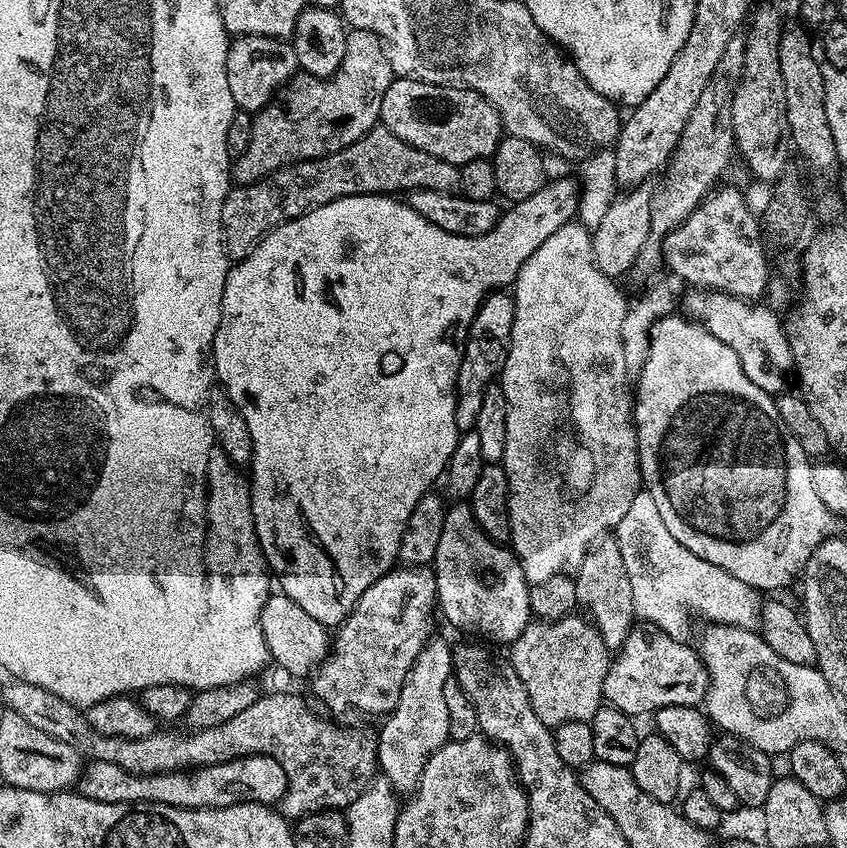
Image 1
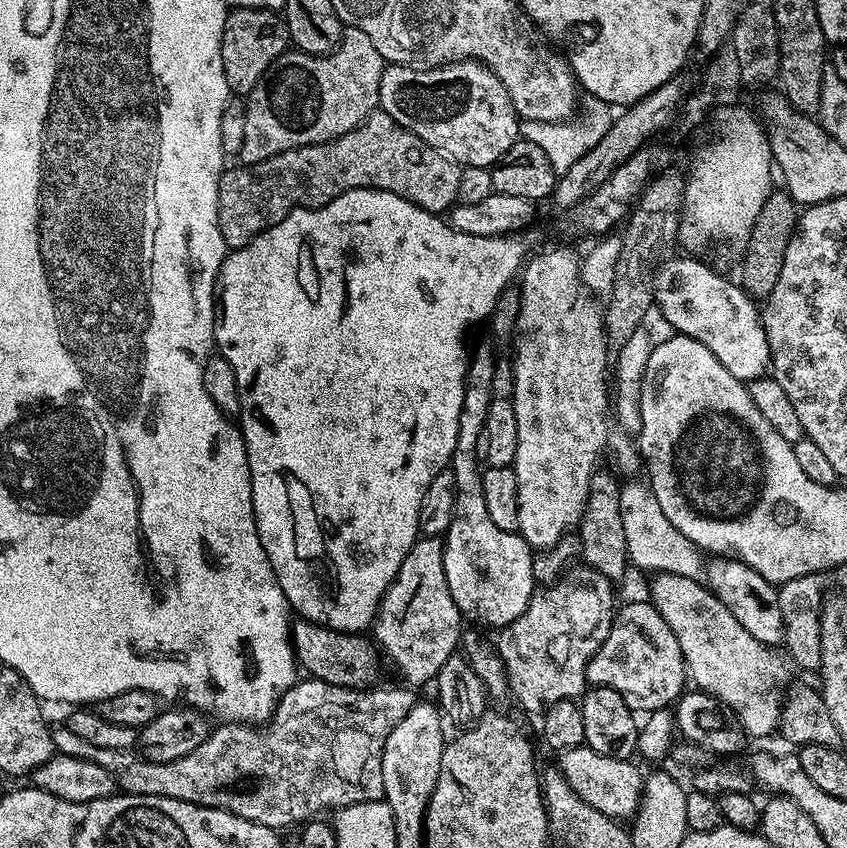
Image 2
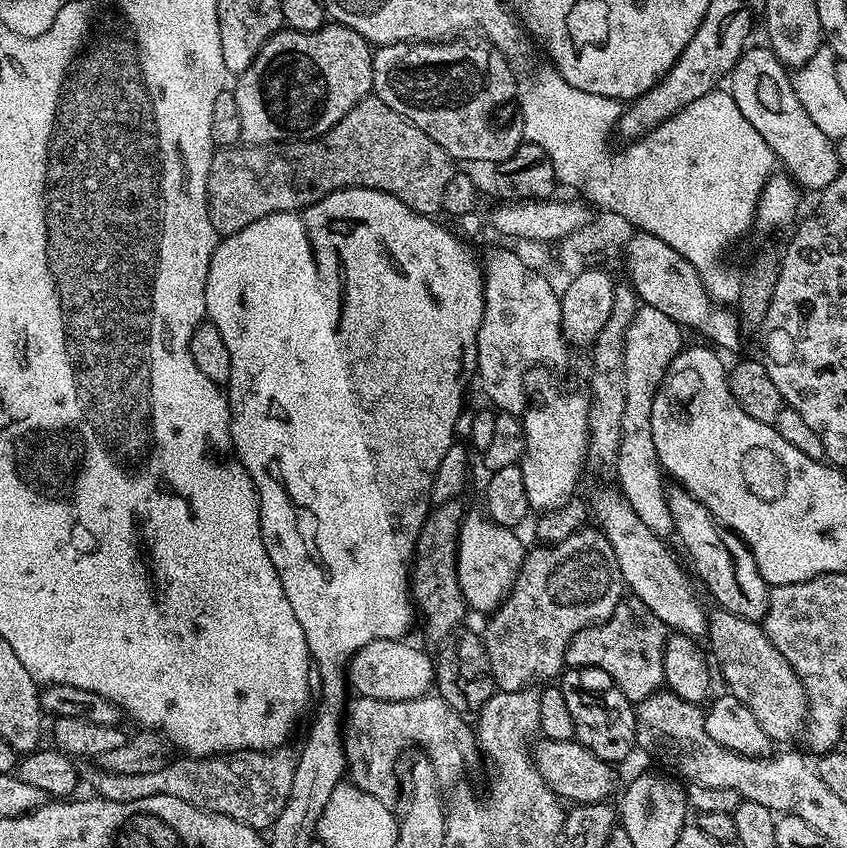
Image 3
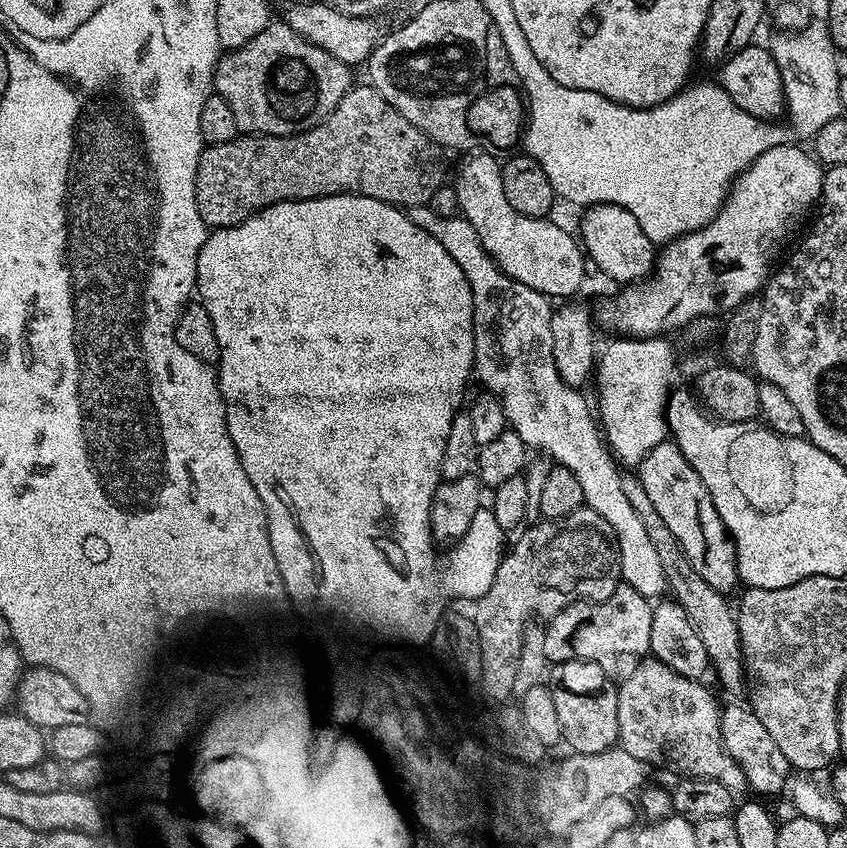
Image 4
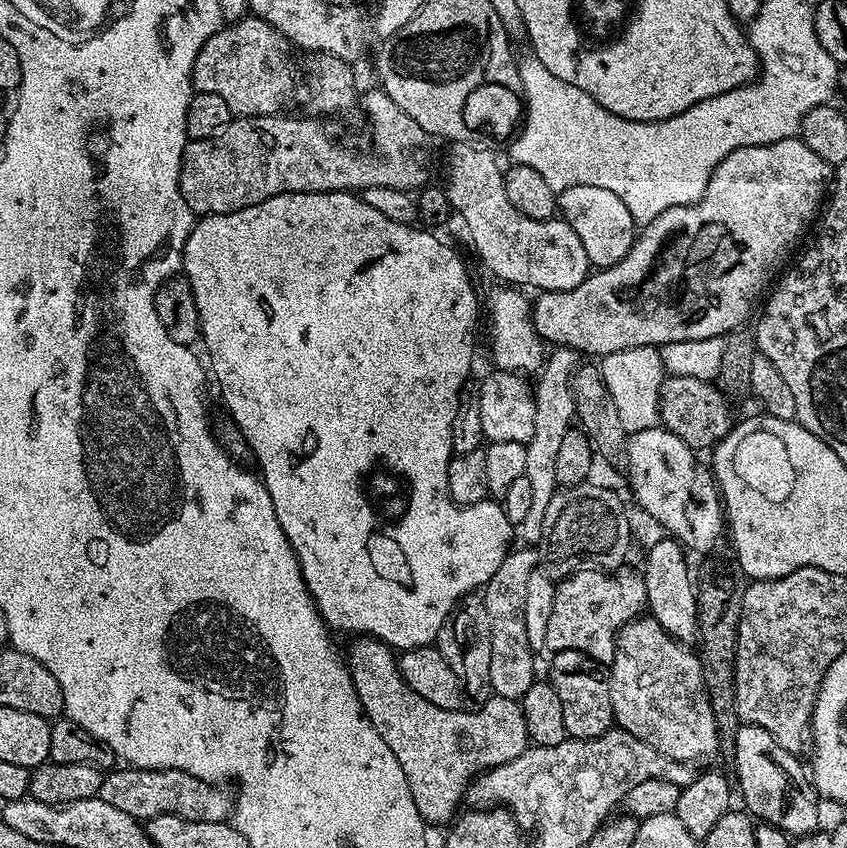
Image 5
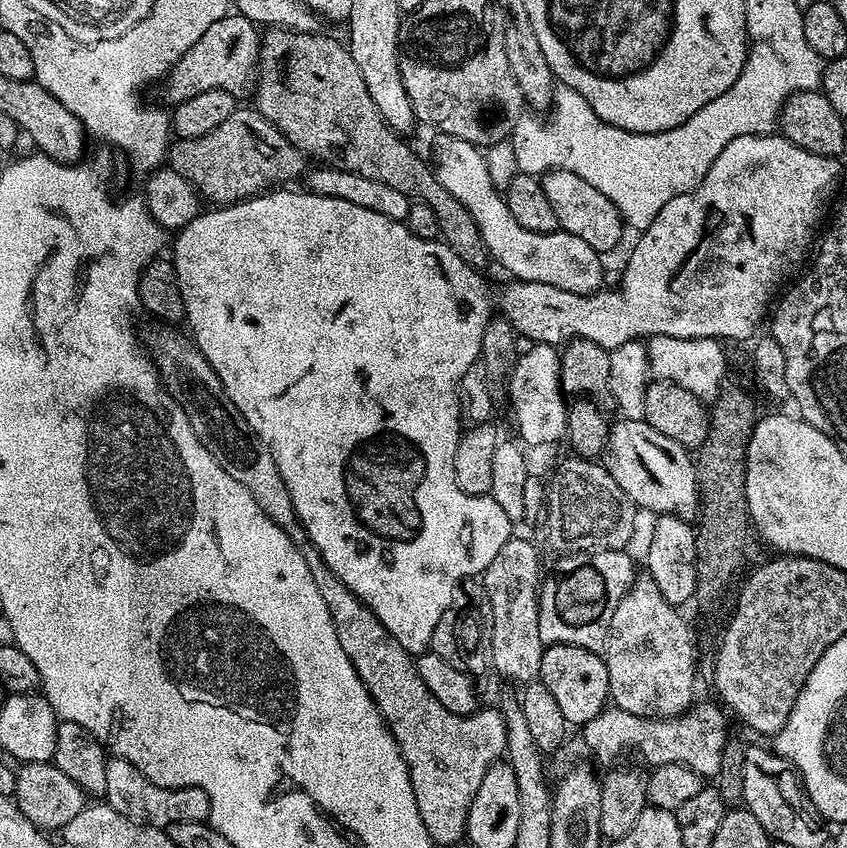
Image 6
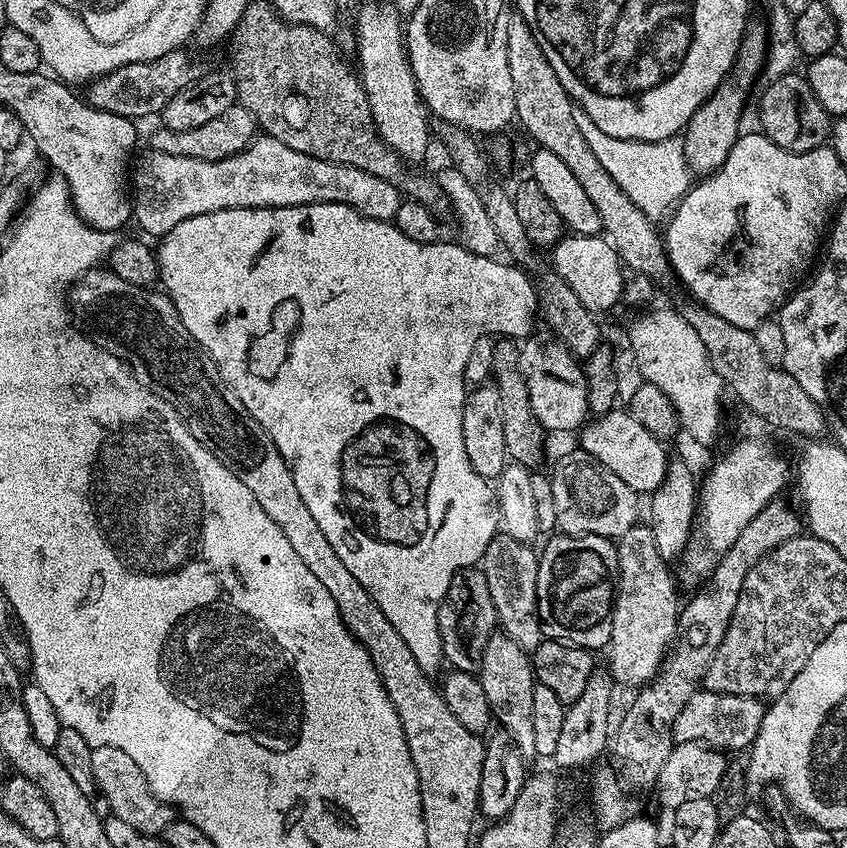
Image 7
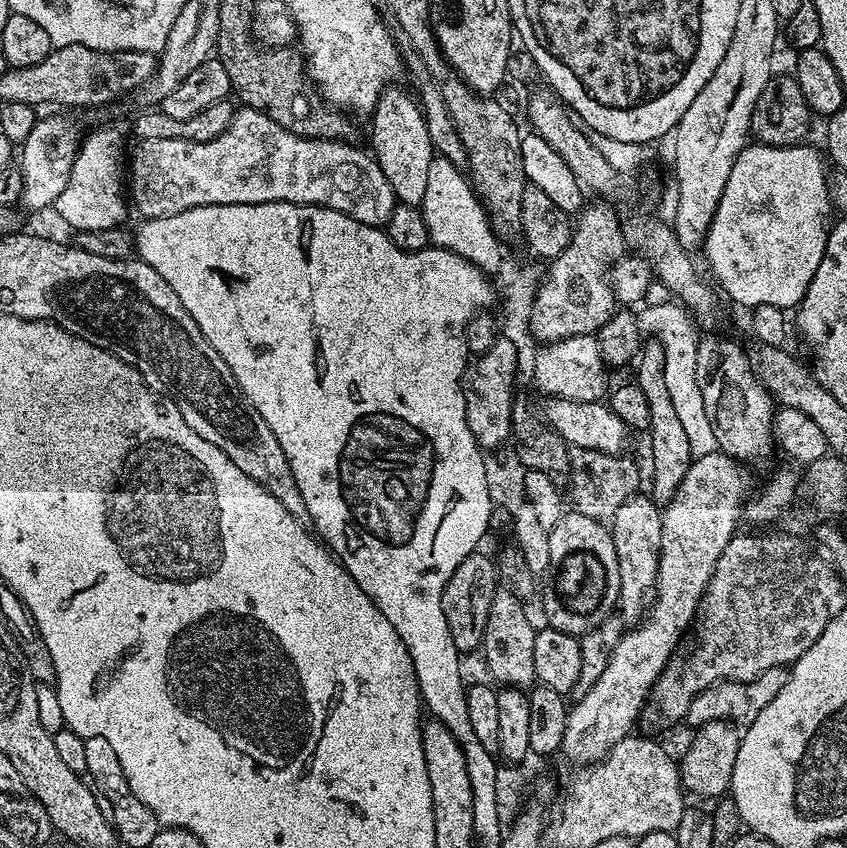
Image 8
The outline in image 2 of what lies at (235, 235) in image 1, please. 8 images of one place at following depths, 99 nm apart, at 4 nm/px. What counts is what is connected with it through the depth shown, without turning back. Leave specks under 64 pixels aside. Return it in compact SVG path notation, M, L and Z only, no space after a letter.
M383 110L372 112L358 127L333 140L291 148L257 164L235 167L229 167L221 175L218 186L218 226L222 230L222 238L232 250L246 246L258 233L265 228L273 228L296 208L321 208L343 192L359 188L377 188L398 194L398 198L406 198L406 202L414 202L428 212L445 213L457 203L461 170L456 161L394 122L394 118Z

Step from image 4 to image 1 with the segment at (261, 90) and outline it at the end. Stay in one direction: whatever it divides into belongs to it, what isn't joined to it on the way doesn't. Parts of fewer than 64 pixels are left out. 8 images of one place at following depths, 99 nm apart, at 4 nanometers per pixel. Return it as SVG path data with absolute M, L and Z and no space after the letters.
M351 29L346 42L346 58L342 58L342 66L332 76L320 80L309 72L301 71L292 77L271 102L252 118L252 141L246 146L246 154L235 157L230 168L230 176L237 185L252 184L256 180L266 178L270 173L295 164L298 160L313 160L319 156L329 156L365 136L371 128L380 124L382 98L386 98L386 90L392 85L394 73L390 66L388 49L378 34L370 30Z

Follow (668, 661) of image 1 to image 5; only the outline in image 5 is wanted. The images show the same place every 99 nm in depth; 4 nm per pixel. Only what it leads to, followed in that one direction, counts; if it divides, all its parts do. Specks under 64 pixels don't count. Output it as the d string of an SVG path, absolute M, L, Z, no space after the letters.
M621 566L615 570L595 570L596 572L576 572L564 581L556 584L554 594L554 610L550 610L550 623L546 626L544 648L553 652L562 650L578 650L598 663L611 665L616 649L616 635L631 620L637 619L647 609L646 582L639 571L631 572L628 566Z

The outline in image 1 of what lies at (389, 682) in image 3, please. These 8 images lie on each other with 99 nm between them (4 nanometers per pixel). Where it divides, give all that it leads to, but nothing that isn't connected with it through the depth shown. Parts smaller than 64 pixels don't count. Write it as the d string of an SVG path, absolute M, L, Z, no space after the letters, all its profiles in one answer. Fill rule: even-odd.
M283 594L269 595L260 615L260 625L268 654L273 665L277 664L284 672L292 676L309 675L311 670L319 669L320 664L330 655L330 632L318 618L310 618L298 602ZM308 672L308 673L307 673Z

